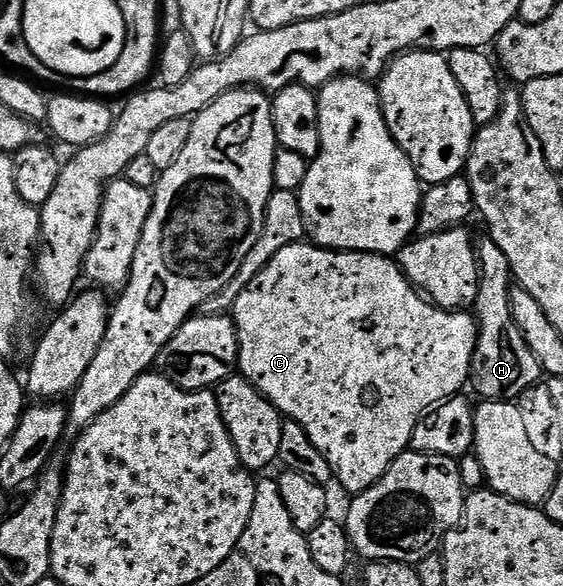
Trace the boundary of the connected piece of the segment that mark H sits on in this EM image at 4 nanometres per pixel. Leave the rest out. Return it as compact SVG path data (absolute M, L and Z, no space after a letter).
M483 235L477 241L479 259L479 294L473 306L474 316L479 322L479 338L475 344L475 354L471 360L470 388L475 388L485 401L514 402L526 389L541 380L541 370L537 355L529 351L521 331L511 314L511 291L513 274L505 251L493 243L490 235Z

